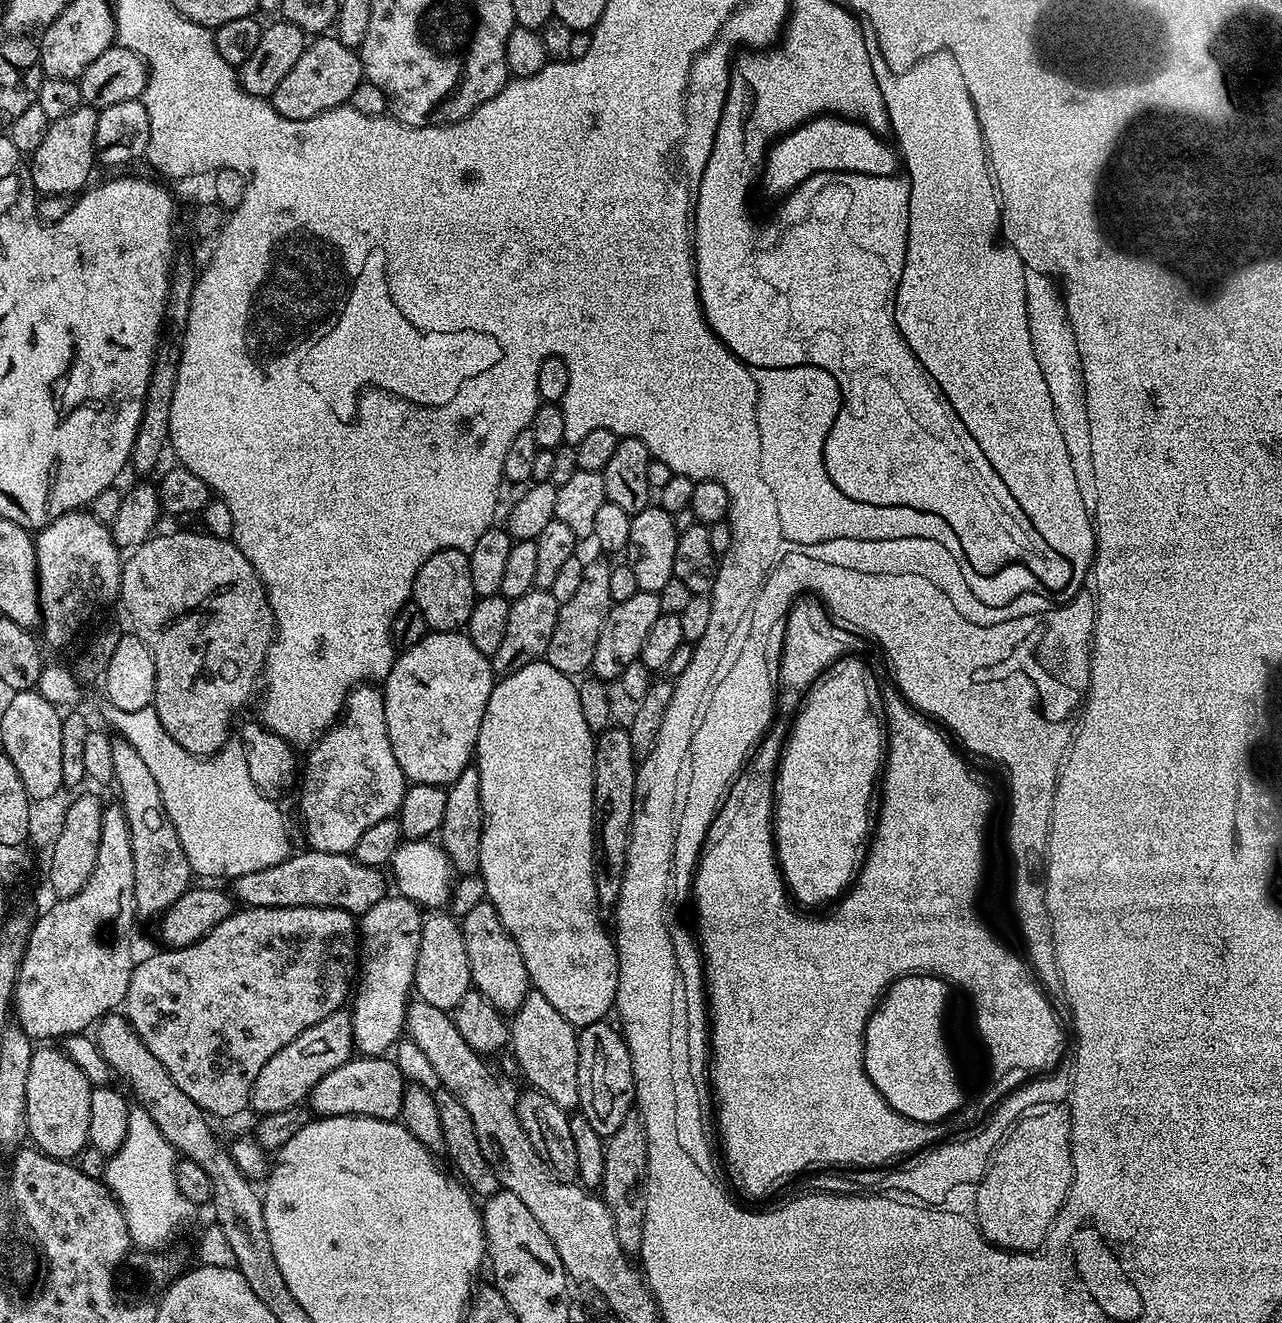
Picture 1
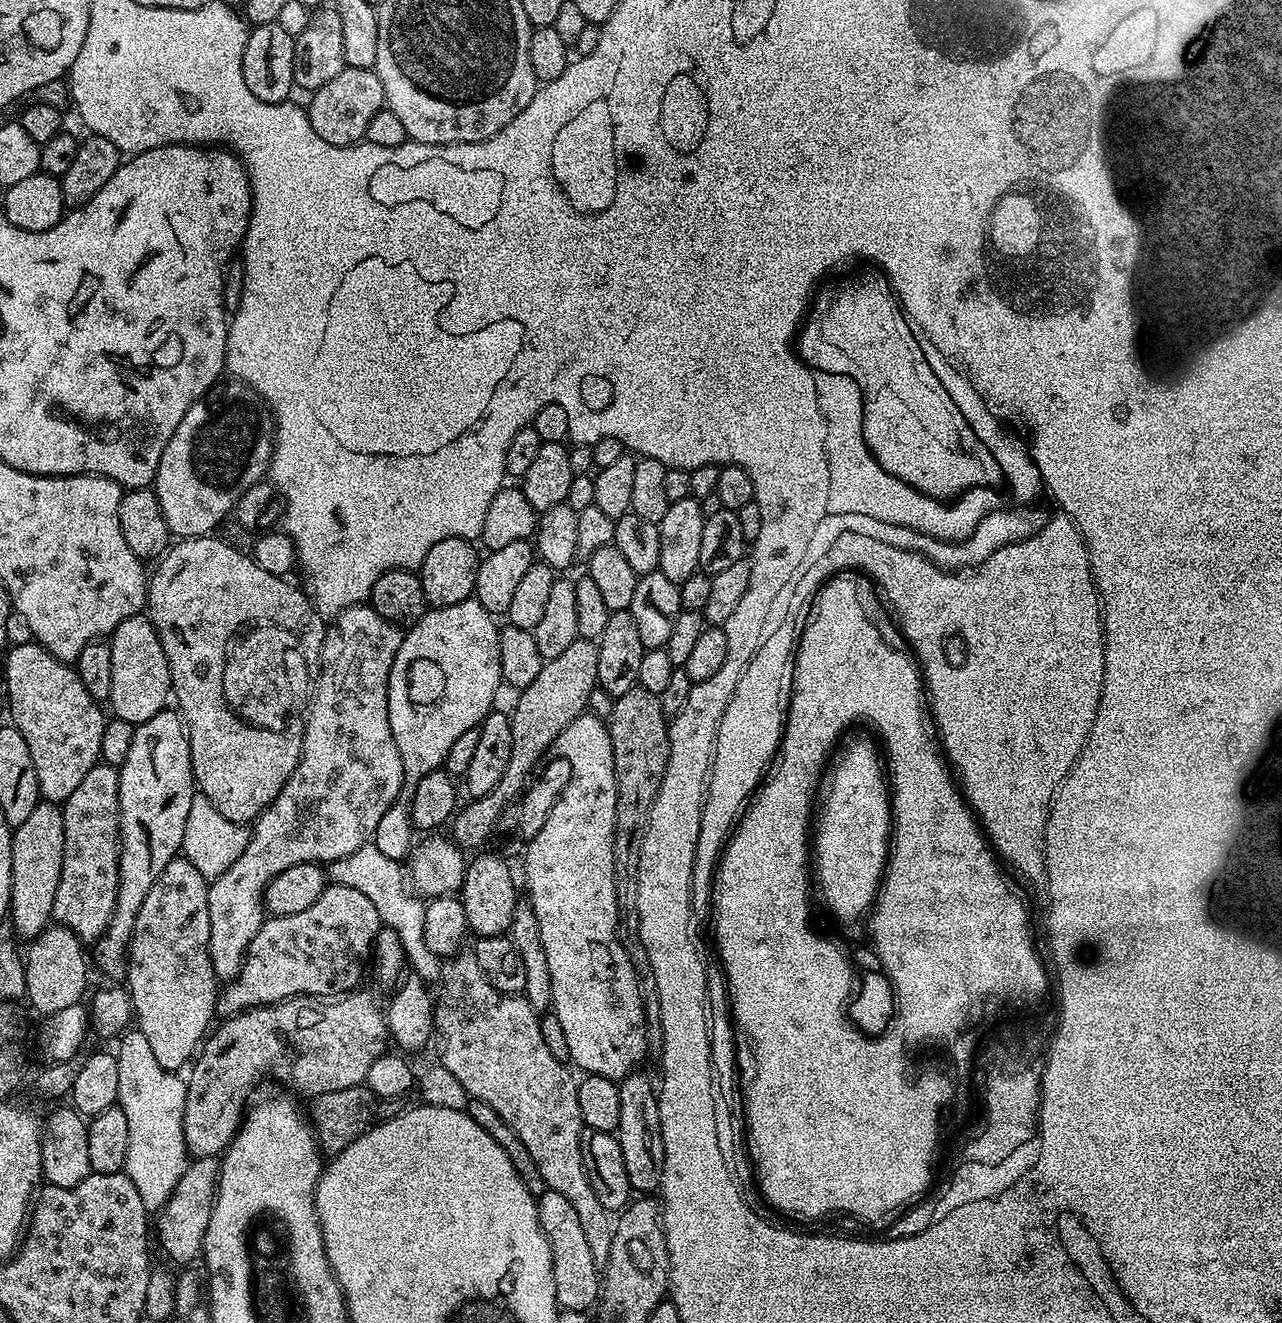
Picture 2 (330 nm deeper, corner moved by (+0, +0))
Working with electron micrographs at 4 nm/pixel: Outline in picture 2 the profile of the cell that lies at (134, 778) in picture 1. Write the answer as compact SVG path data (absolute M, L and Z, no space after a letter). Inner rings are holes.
M177 858L172 860L158 874L154 886L150 886L150 894L146 894L146 902L142 902L142 910L138 910L138 918L134 922L132 931L132 940L128 943L128 971L126 973L126 987L128 994L132 998L132 1010L134 1013L134 1024L142 1034L146 1036L147 1044L151 1047L152 1053L158 1058L158 1063L168 1072L179 1073L180 1067L187 1065L195 1057L202 1041L207 1037L210 1029L213 1027L214 1019L212 1015L218 1012L218 981L214 974L212 959L208 953L208 943L210 942L210 910L208 909L208 886L209 881L205 880L198 870L189 860Z

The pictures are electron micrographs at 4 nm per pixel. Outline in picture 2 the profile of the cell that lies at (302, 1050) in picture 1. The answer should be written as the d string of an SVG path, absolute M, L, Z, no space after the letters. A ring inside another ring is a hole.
M215 1156L193 1159L178 1179L169 1200L154 1216L154 1240L176 1264L188 1264L201 1255L206 1226L210 1224L212 1203L216 1200L216 1184L220 1180L220 1162Z

